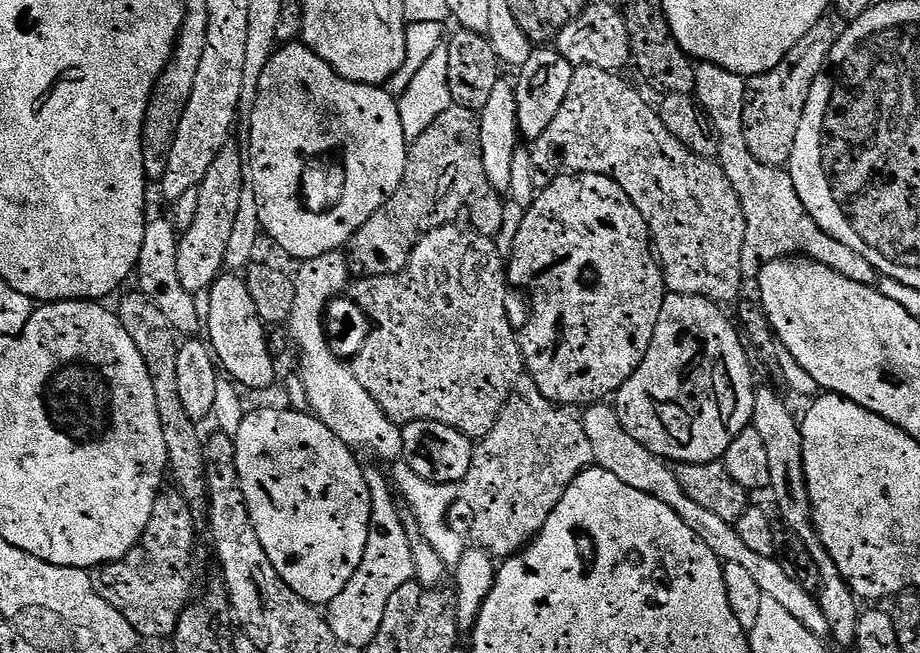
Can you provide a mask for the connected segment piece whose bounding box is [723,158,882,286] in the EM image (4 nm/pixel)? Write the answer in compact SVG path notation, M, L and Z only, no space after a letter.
M755 158L747 159L723 161L724 173L738 194L746 218L746 238L742 250L742 271L745 277L759 277L760 271L770 262L799 254L830 266L835 272L856 282L873 286L881 283L880 273L869 260L826 234L818 222L814 222L806 206L802 206L802 198L798 198L798 190L794 190L790 174L783 167L764 164Z

